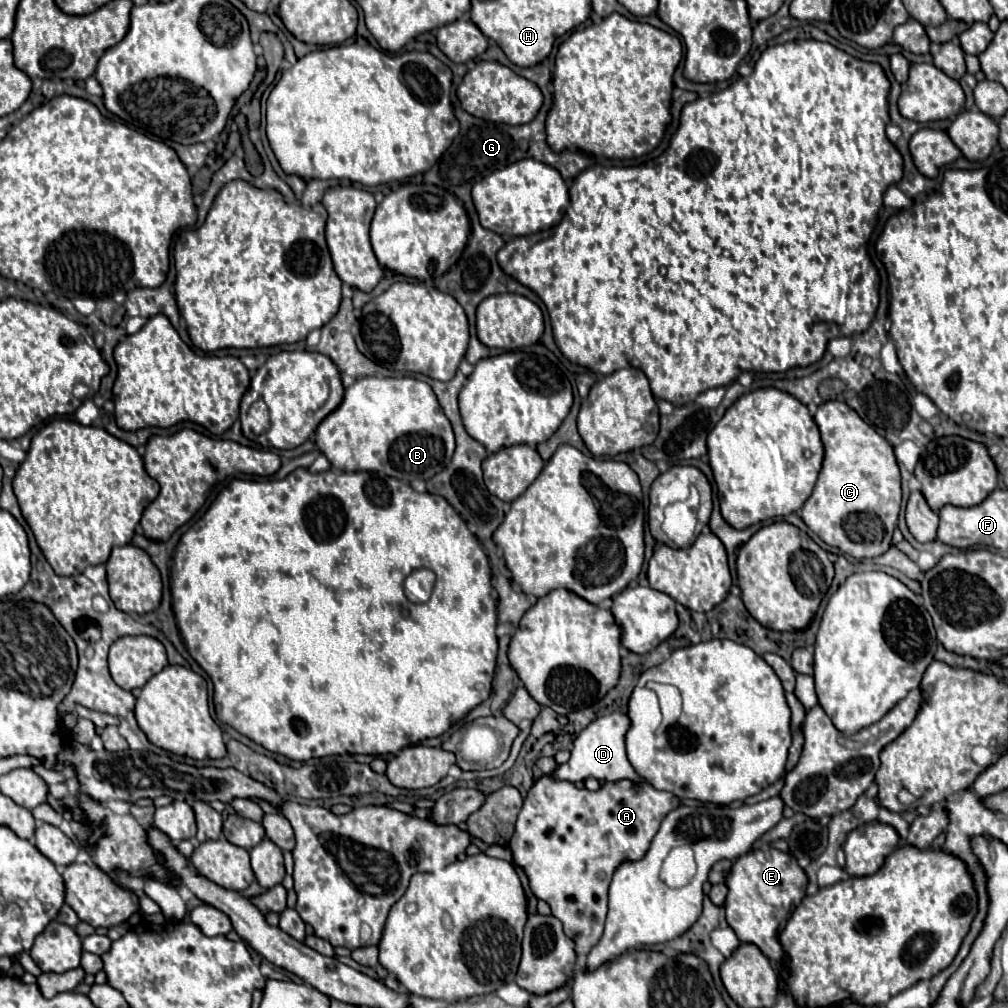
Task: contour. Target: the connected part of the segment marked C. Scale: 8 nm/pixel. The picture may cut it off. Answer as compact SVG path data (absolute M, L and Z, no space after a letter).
M841 401L821 403L813 419L821 433L825 457L813 493L801 509L801 519L827 545L839 547L843 553L851 557L871 559L883 555L891 547L891 535L893 529L897 527L897 517L901 509L901 475L899 475L893 447L879 433L875 433L867 423L863 423L863 419L859 419L859 415L855 415L855 411L847 407L847 403Z

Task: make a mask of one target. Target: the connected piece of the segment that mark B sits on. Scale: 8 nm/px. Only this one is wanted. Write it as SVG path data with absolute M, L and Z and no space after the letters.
M361 377L345 389L343 401L315 429L315 443L335 469L341 471L383 471L399 481L431 479L443 471L453 457L455 439L449 419L439 407L435 393L425 381L413 377Z

